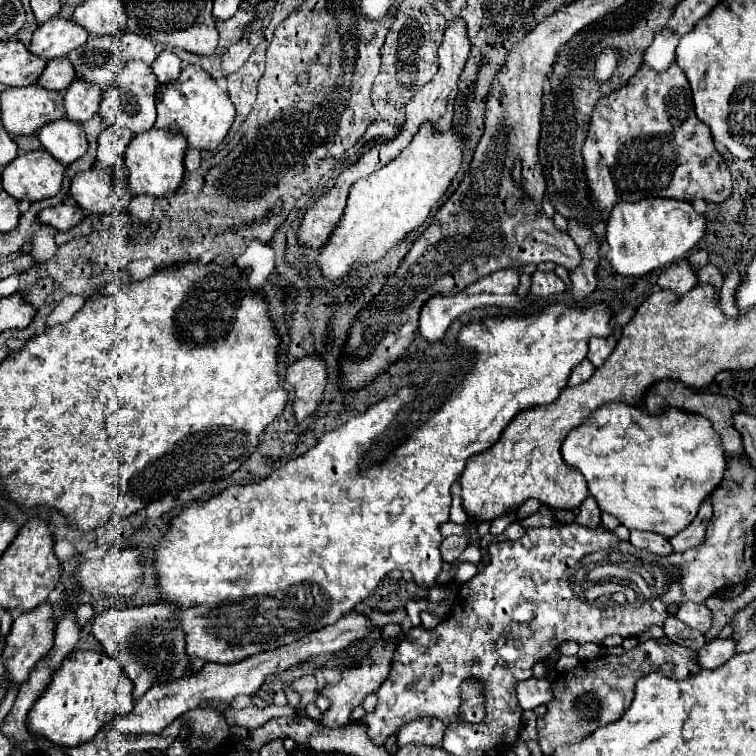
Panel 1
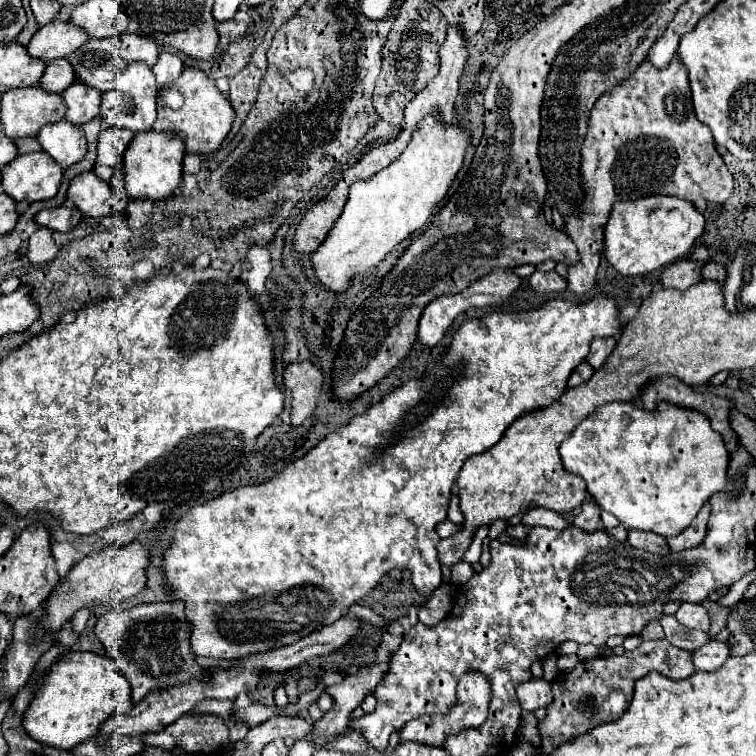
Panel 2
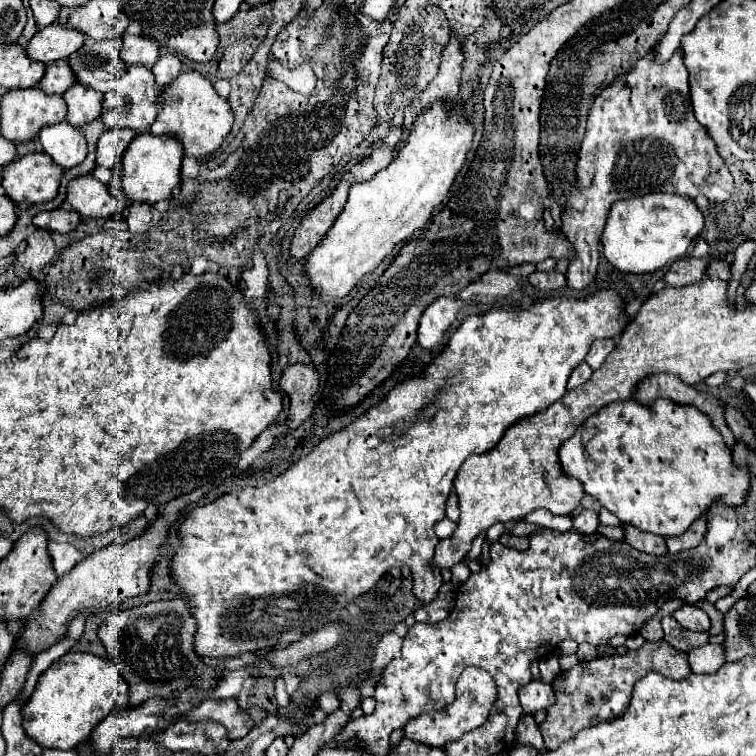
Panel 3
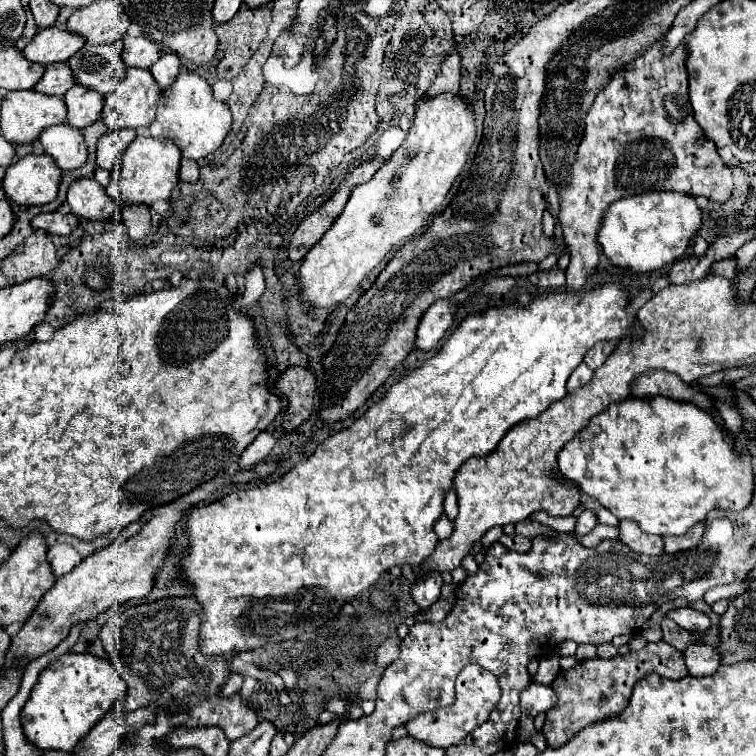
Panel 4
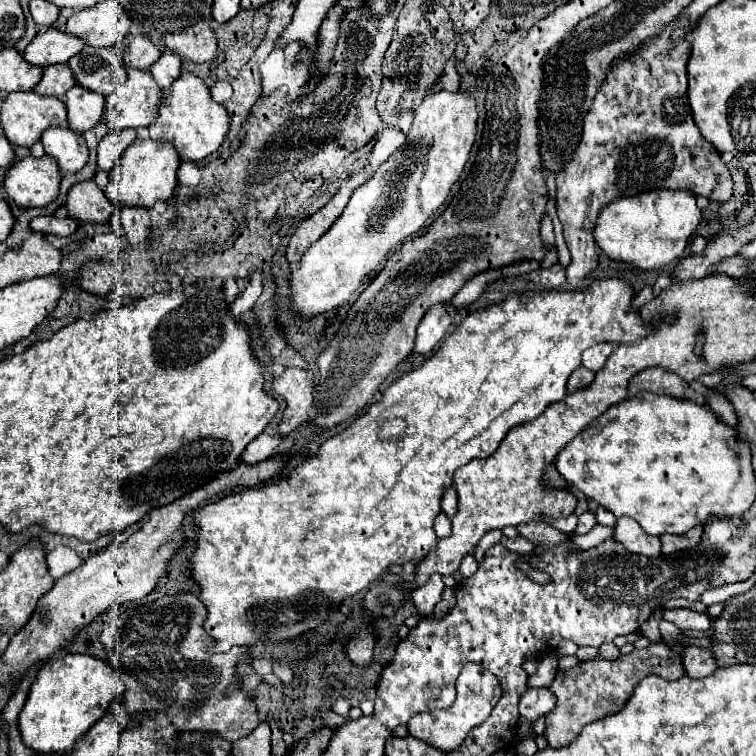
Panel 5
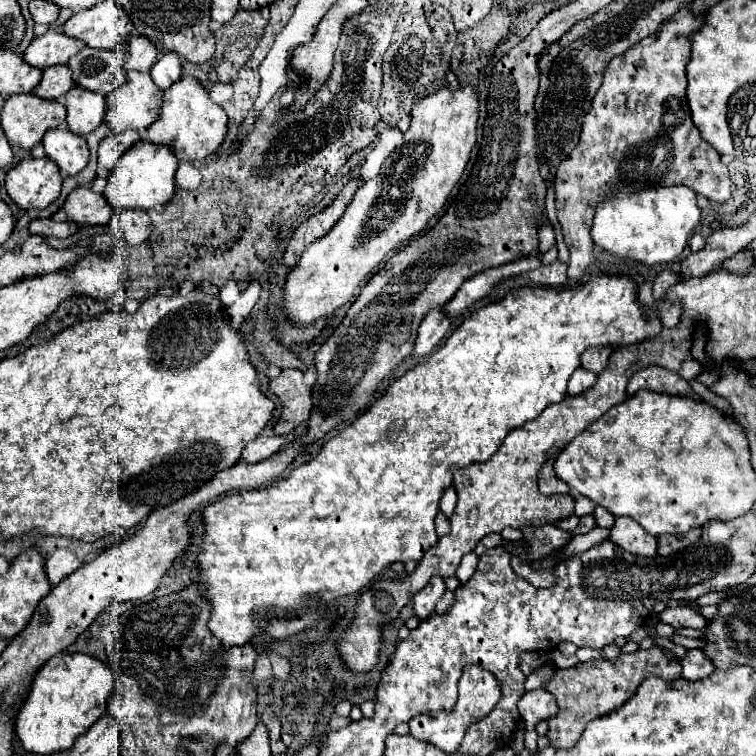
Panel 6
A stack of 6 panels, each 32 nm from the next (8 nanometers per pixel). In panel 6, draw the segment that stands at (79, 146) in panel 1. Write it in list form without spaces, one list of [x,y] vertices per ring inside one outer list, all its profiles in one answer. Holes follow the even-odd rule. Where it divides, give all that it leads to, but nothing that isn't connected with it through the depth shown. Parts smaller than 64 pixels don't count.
[[[56,128],[48,132],[42,140],[42,146],[64,176],[76,176],[88,164],[90,152],[86,140],[78,134],[72,134],[68,128]]]

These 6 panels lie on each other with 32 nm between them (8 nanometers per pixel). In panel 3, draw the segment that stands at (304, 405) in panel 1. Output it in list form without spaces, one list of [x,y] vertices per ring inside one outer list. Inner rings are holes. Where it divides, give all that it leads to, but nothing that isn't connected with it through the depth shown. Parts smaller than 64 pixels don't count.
[[[292,364],[282,372],[282,392],[290,398],[290,414],[286,416],[288,428],[298,428],[314,410],[314,394],[318,392],[318,372],[312,364]]]

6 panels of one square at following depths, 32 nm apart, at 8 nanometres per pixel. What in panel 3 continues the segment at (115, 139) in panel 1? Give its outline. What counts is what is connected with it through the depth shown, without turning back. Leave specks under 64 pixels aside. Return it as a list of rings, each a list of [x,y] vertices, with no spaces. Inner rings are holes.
[[[118,128],[118,130],[106,130],[100,140],[98,140],[98,166],[106,166],[108,168],[108,160],[106,160],[106,154],[118,154],[116,158],[120,158],[126,150],[126,146],[134,140],[136,132],[134,130],[128,130],[128,128]]]

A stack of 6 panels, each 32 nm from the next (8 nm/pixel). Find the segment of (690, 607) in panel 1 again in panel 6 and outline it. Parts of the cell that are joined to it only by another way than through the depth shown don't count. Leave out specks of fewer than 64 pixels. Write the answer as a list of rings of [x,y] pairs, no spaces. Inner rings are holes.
[[[676,606],[676,608],[666,608],[660,616],[660,622],[670,624],[674,628],[694,628],[694,630],[702,630],[706,628],[706,620],[692,608],[686,606]]]

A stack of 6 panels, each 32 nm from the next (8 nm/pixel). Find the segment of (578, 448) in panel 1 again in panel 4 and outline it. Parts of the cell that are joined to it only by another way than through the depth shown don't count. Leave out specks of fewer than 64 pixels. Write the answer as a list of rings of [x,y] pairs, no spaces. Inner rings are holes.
[[[628,398],[624,402],[616,402],[612,406],[608,406],[602,414],[594,416],[588,426],[584,430],[580,430],[570,442],[568,446],[564,446],[558,452],[558,472],[574,482],[582,492],[586,492],[588,496],[592,496],[594,500],[598,500],[604,508],[608,508],[616,518],[630,518],[634,520],[644,532],[648,534],[686,534],[688,528],[692,528],[696,522],[704,522],[710,510],[728,510],[728,512],[740,512],[744,508],[748,508],[748,504],[752,502],[752,488],[754,488],[754,474],[752,474],[752,466],[750,466],[750,456],[748,450],[744,448],[742,456],[736,454],[736,446],[724,440],[724,428],[716,426],[716,420],[712,418],[712,414],[708,414],[706,410],[700,410],[698,406],[690,406],[690,402],[670,402],[668,398],[648,398],[648,402],[644,402],[644,398]]]

